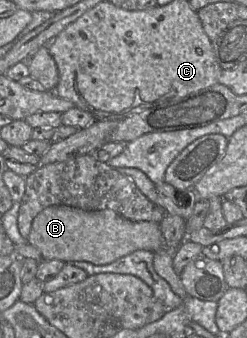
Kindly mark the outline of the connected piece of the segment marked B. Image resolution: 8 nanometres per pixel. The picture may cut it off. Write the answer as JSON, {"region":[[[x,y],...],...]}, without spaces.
{"region":[[[53,205],[42,210],[34,218],[26,240],[39,250],[42,260],[60,260],[64,262],[86,261],[94,265],[112,263],[137,250],[155,252],[163,247],[163,236],[157,223],[131,221],[111,209],[85,211],[67,205]]]}

